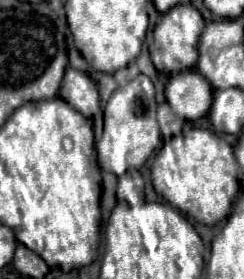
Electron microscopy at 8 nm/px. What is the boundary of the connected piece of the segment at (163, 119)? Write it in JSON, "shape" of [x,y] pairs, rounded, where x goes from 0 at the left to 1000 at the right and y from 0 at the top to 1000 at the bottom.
{"shape":[[[680,366],[656,373],[648,380],[648,444],[656,444],[656,466],[664,466],[672,495],[713,487],[713,437],[721,437],[721,416],[705,409],[705,387]]]}

